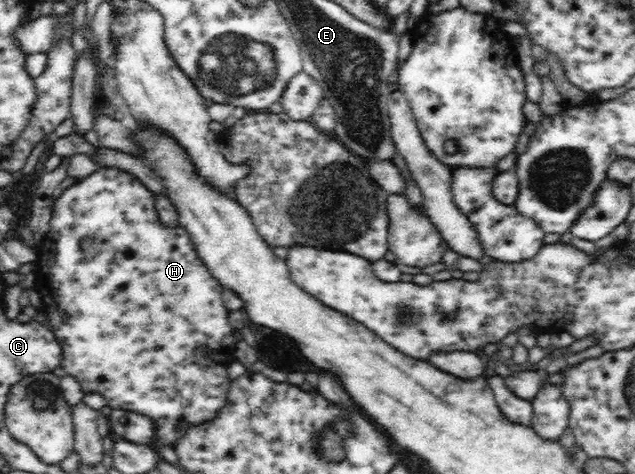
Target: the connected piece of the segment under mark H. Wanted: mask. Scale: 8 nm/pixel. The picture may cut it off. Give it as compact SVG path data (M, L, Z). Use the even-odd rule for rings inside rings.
M100 167L85 179L77 180L66 188L63 193L51 205L49 233L37 247L36 264L39 268L39 284L36 290L41 294L45 315L49 327L61 344L63 359L61 367L72 375L80 383L84 393L100 393L107 400L106 405L112 409L121 408L127 411L143 414L153 420L156 426L157 440L154 447L174 446L180 434L177 428L181 421L186 421L189 426L197 426L201 422L211 421L226 404L229 386L232 380L229 378L227 368L236 360L236 344L233 334L235 330L229 324L229 311L225 307L222 293L224 287L215 279L202 259L197 255L196 249L190 240L185 228L177 226L169 228L163 225L155 206L153 205L155 193L153 193L139 178L132 173L127 173L116 167ZM83 239L89 239L93 244L90 250L80 250Z

